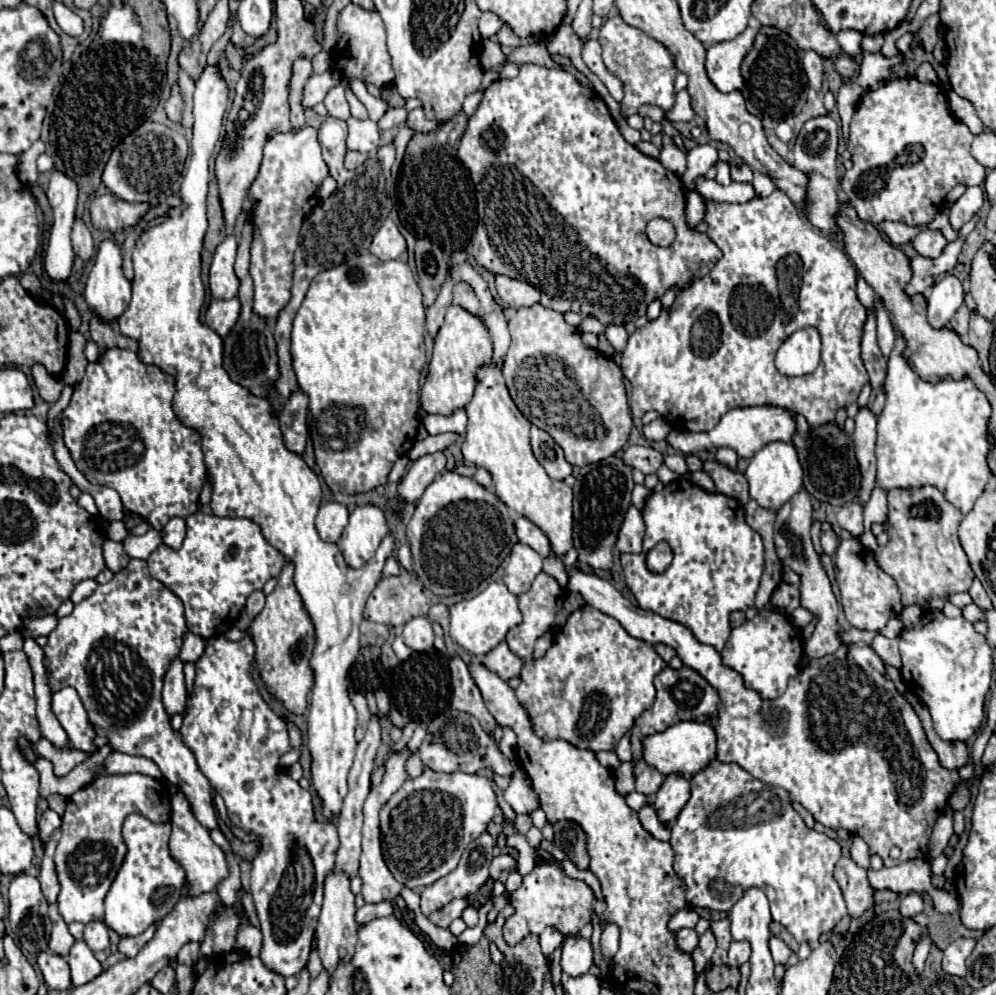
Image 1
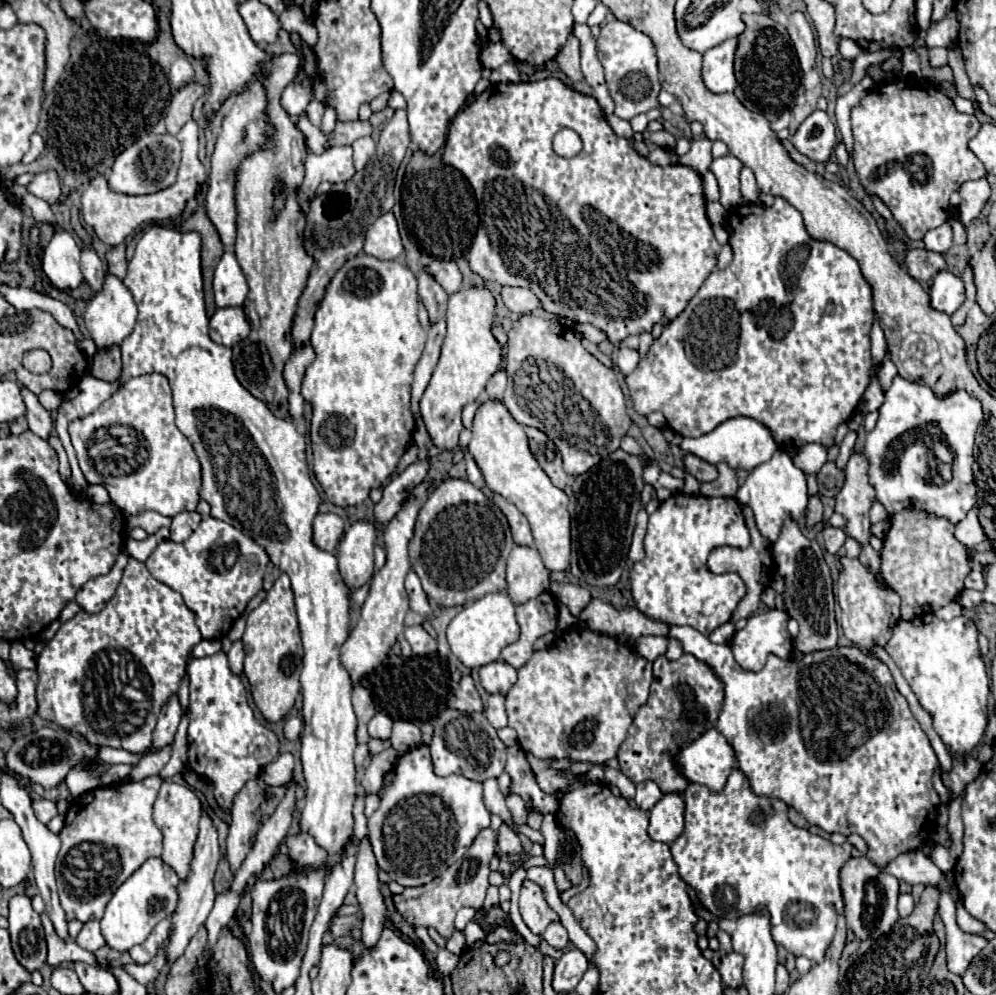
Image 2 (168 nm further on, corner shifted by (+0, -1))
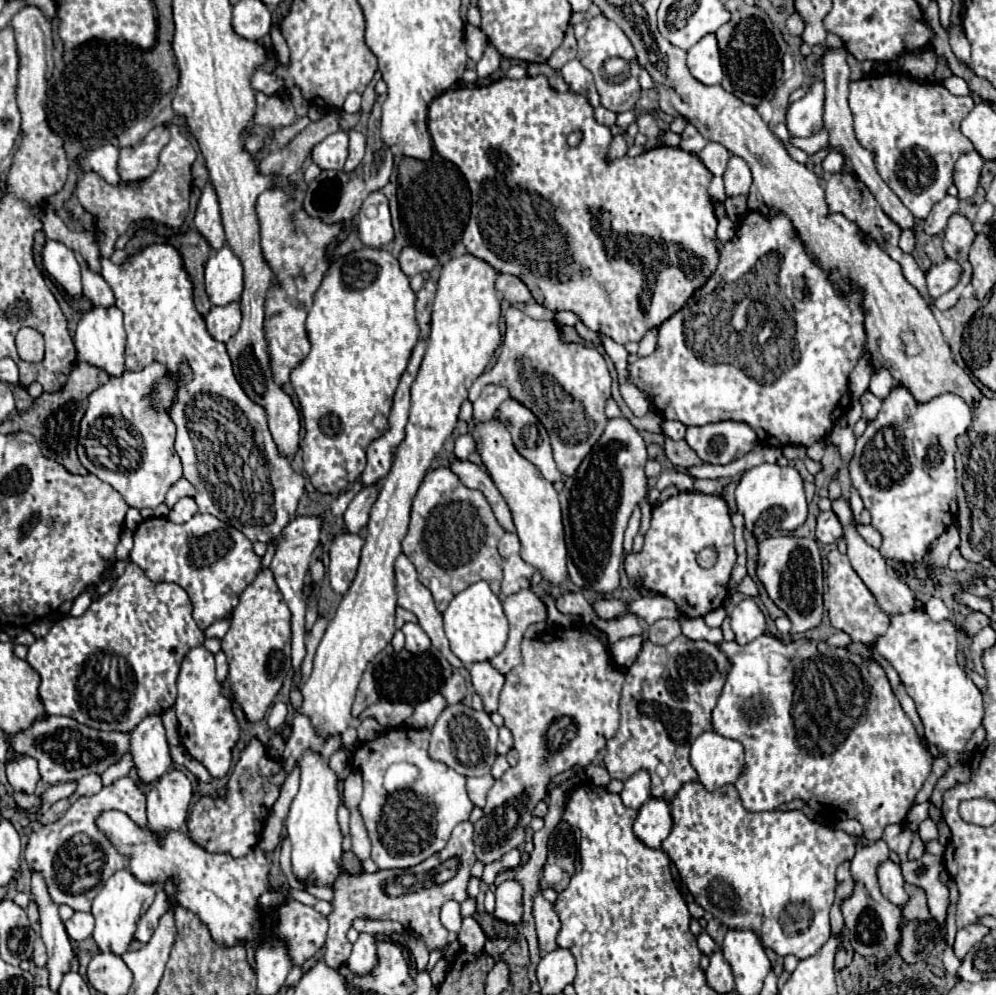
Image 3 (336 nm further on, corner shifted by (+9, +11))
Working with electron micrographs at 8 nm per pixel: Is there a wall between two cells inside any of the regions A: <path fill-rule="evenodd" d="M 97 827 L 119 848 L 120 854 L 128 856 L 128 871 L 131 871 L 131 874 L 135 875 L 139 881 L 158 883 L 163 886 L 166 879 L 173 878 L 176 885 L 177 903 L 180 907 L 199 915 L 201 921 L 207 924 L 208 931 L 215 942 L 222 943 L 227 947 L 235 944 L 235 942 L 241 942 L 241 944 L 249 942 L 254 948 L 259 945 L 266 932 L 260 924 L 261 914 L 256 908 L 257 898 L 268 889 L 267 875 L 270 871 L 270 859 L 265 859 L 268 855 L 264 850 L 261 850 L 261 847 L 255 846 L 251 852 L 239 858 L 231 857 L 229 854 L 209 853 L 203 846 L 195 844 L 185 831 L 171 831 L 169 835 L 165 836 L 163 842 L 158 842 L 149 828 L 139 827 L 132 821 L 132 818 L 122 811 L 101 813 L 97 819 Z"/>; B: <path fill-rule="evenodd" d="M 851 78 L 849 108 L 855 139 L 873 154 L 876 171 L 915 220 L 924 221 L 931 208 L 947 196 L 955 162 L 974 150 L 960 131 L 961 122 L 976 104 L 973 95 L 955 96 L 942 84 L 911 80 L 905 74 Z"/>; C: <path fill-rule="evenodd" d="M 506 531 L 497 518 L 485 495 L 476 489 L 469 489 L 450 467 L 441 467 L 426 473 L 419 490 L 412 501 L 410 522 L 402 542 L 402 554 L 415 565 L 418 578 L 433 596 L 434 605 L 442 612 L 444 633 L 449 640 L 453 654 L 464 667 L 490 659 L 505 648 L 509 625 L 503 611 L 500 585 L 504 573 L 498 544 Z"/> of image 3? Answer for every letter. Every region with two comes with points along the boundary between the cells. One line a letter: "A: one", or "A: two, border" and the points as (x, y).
A: one
B: one
C: two, border (501, 598), (484, 580), (477, 580), (464, 588), (446, 606), (444, 612)

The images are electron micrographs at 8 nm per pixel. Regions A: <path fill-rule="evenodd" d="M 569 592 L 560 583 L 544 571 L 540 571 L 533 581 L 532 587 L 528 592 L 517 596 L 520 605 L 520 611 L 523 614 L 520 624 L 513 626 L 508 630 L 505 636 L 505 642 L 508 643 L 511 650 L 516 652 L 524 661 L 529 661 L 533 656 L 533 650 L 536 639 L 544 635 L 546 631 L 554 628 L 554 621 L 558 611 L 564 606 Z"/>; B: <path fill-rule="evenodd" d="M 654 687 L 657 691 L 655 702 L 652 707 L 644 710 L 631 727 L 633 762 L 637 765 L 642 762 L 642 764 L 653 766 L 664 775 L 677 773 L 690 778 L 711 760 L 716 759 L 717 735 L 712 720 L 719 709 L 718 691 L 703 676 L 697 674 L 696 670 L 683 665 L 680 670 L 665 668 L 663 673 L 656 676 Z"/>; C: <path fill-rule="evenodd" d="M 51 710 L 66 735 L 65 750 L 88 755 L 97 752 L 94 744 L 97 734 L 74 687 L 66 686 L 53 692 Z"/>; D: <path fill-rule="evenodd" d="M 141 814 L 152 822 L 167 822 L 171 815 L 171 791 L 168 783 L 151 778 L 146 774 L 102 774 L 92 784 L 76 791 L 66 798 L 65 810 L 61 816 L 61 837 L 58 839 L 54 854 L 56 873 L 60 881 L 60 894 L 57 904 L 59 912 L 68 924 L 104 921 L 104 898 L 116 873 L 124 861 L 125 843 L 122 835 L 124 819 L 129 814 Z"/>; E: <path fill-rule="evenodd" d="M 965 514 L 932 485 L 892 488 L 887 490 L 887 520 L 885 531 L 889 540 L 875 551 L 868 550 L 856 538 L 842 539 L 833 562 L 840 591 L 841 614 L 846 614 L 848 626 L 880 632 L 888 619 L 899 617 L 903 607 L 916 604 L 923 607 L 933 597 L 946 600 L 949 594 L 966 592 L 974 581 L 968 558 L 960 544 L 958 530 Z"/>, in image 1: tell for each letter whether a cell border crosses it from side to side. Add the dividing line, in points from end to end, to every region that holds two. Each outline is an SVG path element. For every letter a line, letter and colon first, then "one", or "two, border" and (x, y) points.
A: one
B: two, border (711, 722), (682, 720), (662, 730), (644, 734), (640, 738), (642, 761)
C: one
D: one
E: two, border (873, 551), (875, 561), (897, 585), (903, 606)

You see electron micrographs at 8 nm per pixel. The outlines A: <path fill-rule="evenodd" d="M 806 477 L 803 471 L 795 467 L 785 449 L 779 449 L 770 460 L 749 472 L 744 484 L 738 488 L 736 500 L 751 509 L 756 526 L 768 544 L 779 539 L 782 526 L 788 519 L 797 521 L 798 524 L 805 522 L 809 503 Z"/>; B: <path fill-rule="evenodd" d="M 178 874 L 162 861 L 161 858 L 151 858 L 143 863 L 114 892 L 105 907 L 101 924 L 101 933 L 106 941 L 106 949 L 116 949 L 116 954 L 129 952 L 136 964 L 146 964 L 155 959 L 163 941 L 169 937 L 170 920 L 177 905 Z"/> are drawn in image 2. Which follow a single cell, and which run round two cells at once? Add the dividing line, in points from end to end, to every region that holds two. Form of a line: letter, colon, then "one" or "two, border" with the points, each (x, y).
A: one
B: two, border (168, 918), (163, 918), (142, 942), (134, 945), (128, 951)

